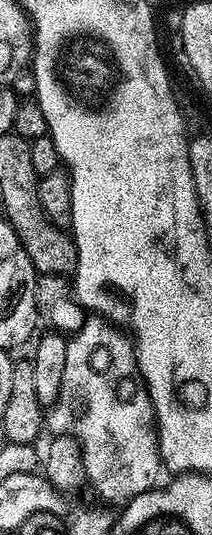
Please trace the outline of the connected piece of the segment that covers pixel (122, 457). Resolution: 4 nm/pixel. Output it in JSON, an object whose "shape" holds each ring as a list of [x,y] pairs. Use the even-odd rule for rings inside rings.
{"shape":[[[92,316],[68,338],[66,368],[62,371],[62,388],[58,392],[54,413],[57,414],[57,424],[64,429],[61,431],[74,432],[75,437],[82,441],[87,485],[92,485],[108,502],[126,504],[147,490],[157,489],[162,463],[160,448],[156,445],[152,401],[136,368],[136,351],[133,343],[123,333],[118,333],[105,319]]]}

